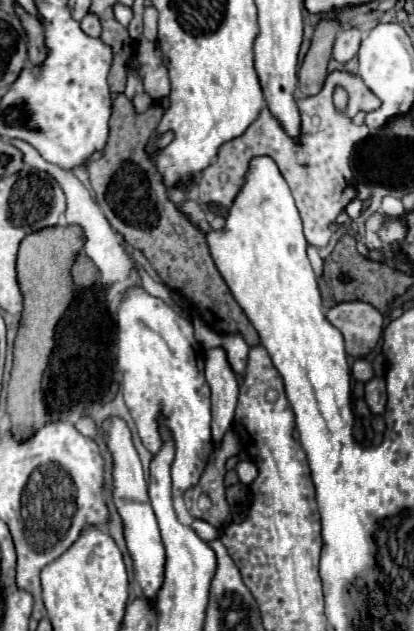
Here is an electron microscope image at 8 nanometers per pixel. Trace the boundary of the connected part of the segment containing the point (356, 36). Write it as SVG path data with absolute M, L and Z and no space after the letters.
M356 28L342 30L342 32L336 36L332 56L334 56L338 62L342 62L342 64L344 64L344 62L348 62L348 60L352 60L352 58L358 54L360 40L362 40L360 30L356 30Z

